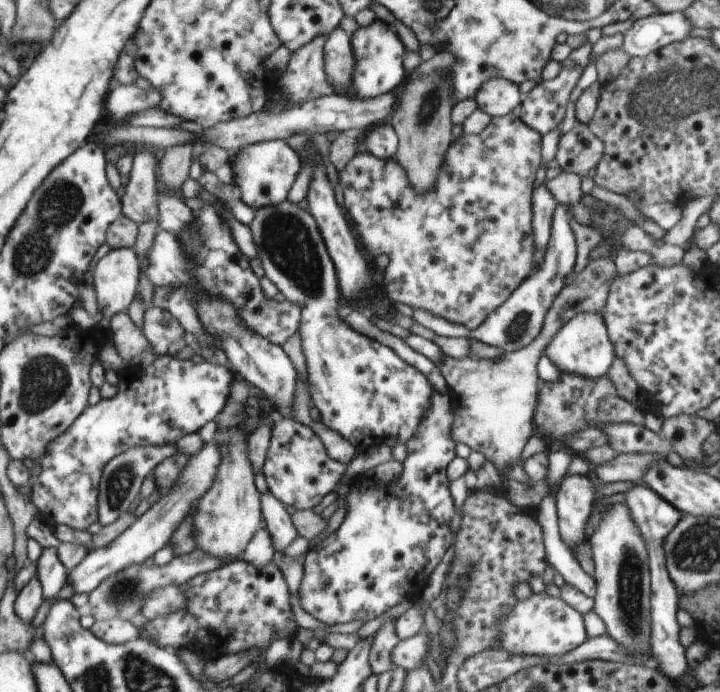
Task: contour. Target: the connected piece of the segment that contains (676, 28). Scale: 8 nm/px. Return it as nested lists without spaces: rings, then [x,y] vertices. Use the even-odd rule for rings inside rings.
[[[684,12],[653,13],[637,19],[624,33],[622,49],[631,58],[644,57],[689,36],[693,26]]]

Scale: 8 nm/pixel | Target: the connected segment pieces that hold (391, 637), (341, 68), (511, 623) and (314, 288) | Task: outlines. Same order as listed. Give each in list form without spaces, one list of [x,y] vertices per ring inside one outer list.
[[[387,620],[373,634],[374,642],[372,643],[370,663],[372,675],[380,676],[388,670],[395,668],[392,662],[392,650],[396,648],[399,638],[394,630],[394,620]]]
[[[336,27],[327,36],[324,50],[324,72],[328,76],[328,82],[332,84],[332,90],[336,94],[344,94],[344,84],[350,82],[350,76],[356,72],[355,52],[352,49],[351,38],[341,28]]]
[[[534,594],[526,600],[516,601],[516,606],[506,614],[498,624],[500,644],[496,649],[516,652],[520,656],[540,656],[540,658],[558,658],[566,652],[584,644],[589,636],[586,634],[583,614],[576,612],[561,598],[544,594]]]
[[[286,200],[276,206],[255,210],[255,219],[250,227],[266,278],[284,294],[285,300],[298,304],[302,309],[298,331],[306,358],[311,402],[318,408],[322,424],[346,438],[358,452],[379,445],[394,448],[396,444],[406,444],[415,436],[424,412],[430,408],[432,385],[426,376],[407,365],[391,348],[356,332],[340,318],[341,290],[336,282],[335,263],[327,251],[315,217],[298,204]]]

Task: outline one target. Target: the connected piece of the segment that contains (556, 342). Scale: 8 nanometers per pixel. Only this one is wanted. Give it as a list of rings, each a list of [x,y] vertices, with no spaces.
[[[580,312],[569,320],[554,336],[554,340],[546,347],[544,354],[561,372],[578,374],[584,378],[602,378],[607,376],[608,368],[615,358],[614,346],[610,342],[602,312]]]

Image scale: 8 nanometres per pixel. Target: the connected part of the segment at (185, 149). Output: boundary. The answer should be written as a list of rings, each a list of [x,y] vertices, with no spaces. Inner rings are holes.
[[[193,144],[174,146],[162,153],[159,174],[163,189],[171,192],[182,190],[184,182],[190,178],[190,168],[194,166],[194,161]]]

